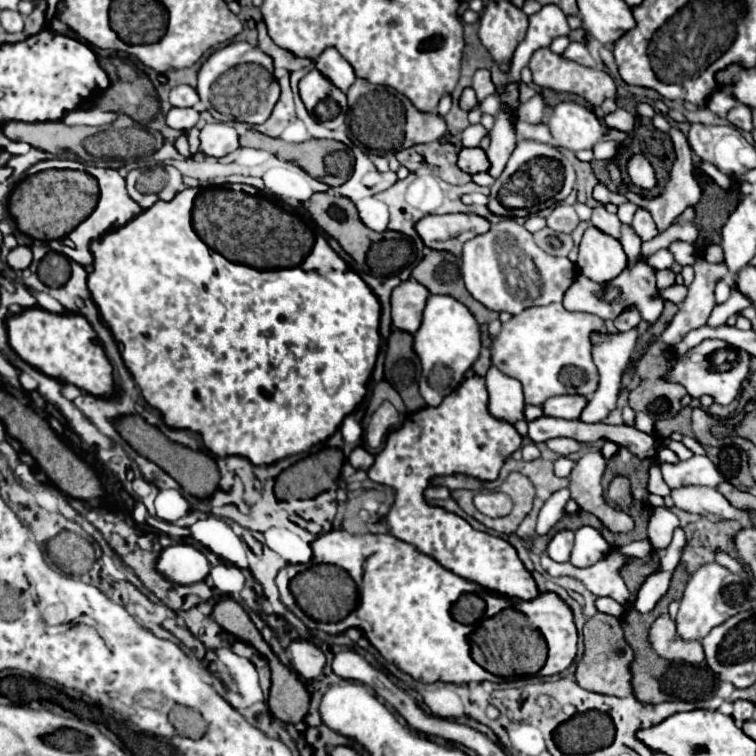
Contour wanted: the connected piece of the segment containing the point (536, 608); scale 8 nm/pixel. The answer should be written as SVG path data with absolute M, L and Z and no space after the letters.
M551 592L539 594L531 600L531 622L549 642L549 658L541 674L553 676L563 672L577 654L577 628L569 606Z

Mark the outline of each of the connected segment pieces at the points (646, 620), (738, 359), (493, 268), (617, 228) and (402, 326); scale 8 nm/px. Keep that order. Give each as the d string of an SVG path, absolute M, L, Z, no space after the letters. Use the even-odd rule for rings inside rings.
M679 564L679 566L675 568L675 572L673 572L673 578L671 578L671 584L669 584L667 594L657 602L657 606L655 606L651 612L641 614L641 612L637 612L637 610L631 606L631 608L627 610L627 614L625 614L625 618L623 618L625 640L627 640L627 644L633 648L633 654L635 654L633 666L631 666L631 686L633 686L635 698L637 698L639 702L645 702L645 704L657 702L657 704L659 704L659 702L667 702L667 700L687 700L687 698L689 698L689 700L693 700L693 698L699 700L699 696L701 696L701 698L707 698L707 696L711 696L711 694L715 692L715 688L717 688L717 678L713 676L713 672L711 672L709 668L705 668L705 666L703 666L703 668L697 668L697 666L691 666L691 664L685 664L685 662L669 662L669 660L663 660L663 658L659 658L659 656L651 650L651 646L649 646L649 642L647 642L647 632L649 632L653 620L655 620L657 616L665 614L667 608L669 608L669 604L671 604L673 600L679 600L679 598L683 596L683 590L685 590L687 580L689 580L687 570L685 570L683 564Z
M703 340L699 346L695 346L693 350L687 350L683 356L679 356L677 364L667 374L667 378L671 382L683 384L691 398L699 398L699 396L707 394L717 404L725 406L725 404L731 404L735 400L735 396L739 394L741 384L749 374L749 366L751 366L751 356L745 350L737 350L733 346L729 350L729 346L723 340Z
M503 220L501 224L491 226L487 234L465 242L461 258L461 276L469 294L485 308L495 312L509 312L511 316L515 316L529 306L561 302L565 290L575 280L575 266L569 262L569 258L545 254L541 248L535 246L523 226L513 224L513 220ZM501 254L505 254L505 260L501 258ZM511 258L531 258L531 264L539 274L527 272L525 266L511 266Z
M601 204L597 208L593 208L593 218L591 218L591 224L595 228L599 228L601 232L613 236L613 238L621 238L621 222L617 218L617 214L609 214Z
M409 278L401 282L391 294L391 322L399 330L415 334L421 326L423 308L427 302L427 288L421 286L417 280Z

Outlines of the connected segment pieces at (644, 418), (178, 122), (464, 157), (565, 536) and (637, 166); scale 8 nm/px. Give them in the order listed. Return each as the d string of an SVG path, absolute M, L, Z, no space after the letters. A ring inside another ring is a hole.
M637 414L635 416L635 428L645 432L645 434L653 434L653 418L649 418L649 414Z
M171 108L167 112L167 126L179 132L187 132L197 124L197 120L199 112L195 112L193 108Z
M463 148L459 152L457 166L467 174L477 174L489 170L489 160L481 148Z
M563 530L563 532L557 532L555 538L549 542L547 554L555 562L567 562L571 556L571 548L573 548L573 532Z
M633 154L629 158L627 174L629 174L629 180L641 190L651 190L657 184L655 170L653 170L653 166L649 164L649 160L643 154Z

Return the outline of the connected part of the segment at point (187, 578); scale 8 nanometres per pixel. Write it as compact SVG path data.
M175 544L161 552L157 572L173 584L189 586L201 582L209 574L209 562L191 544Z

